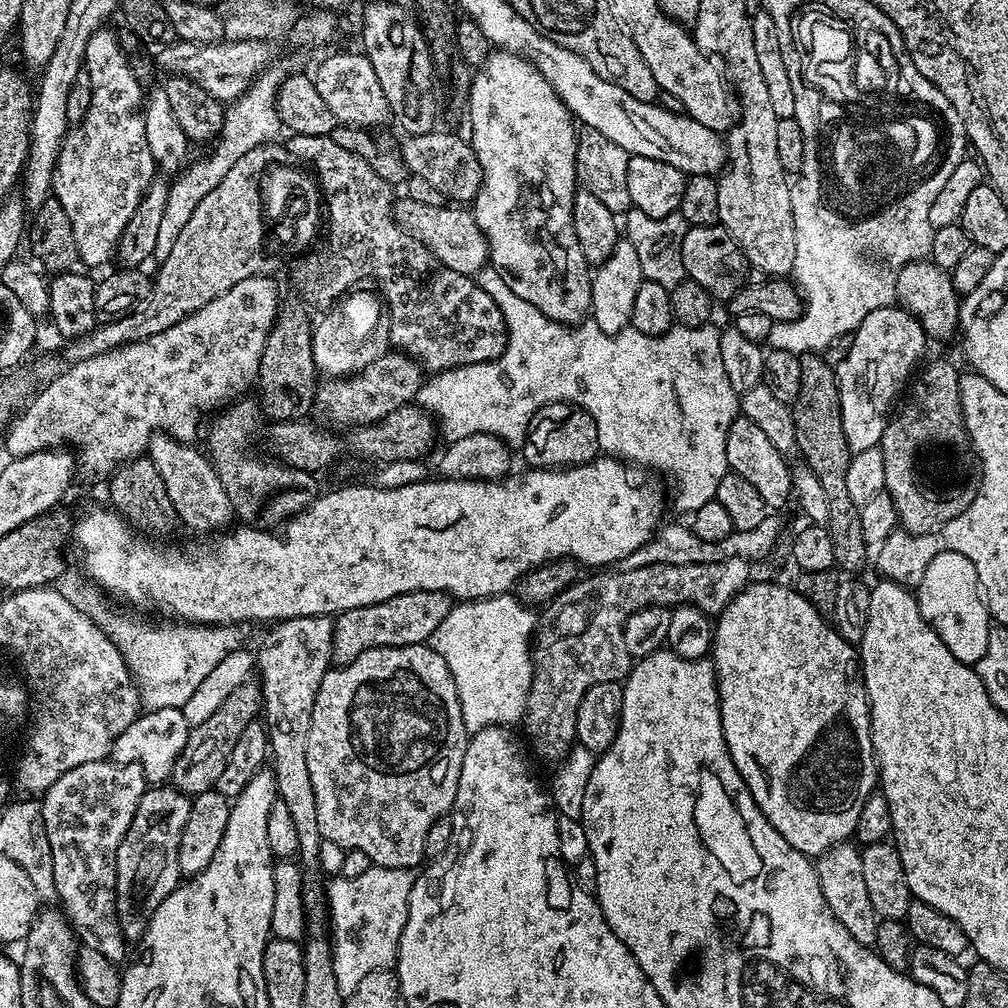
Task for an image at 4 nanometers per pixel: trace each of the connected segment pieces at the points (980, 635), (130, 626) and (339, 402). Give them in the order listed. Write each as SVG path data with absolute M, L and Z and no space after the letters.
M943 552L926 566L922 582L915 588L914 595L922 618L946 642L946 650L958 658L958 662L975 665L986 654L986 642L990 638L990 613L982 595L980 579L974 570L974 562L962 554Z
M65 579L58 590L90 617L95 624L118 646L122 658L132 671L136 689L140 692L140 702L145 709L178 708L189 701L194 690L205 681L206 676L218 662L231 651L239 649L242 642L235 627L209 626L187 622L164 622L159 628L156 624L143 624L124 612L115 612L104 605L101 589L91 583L83 584L80 580Z
M389 352L355 374L325 379L317 387L314 408L330 423L337 424L332 425L337 429L351 430L361 424L377 424L379 420L386 418L386 414L398 410L404 404L413 403L423 381L423 369L411 356Z

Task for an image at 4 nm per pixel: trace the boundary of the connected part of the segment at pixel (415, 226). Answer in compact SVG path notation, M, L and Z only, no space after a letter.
M401 198L395 201L394 215L401 228L430 249L438 262L450 266L450 270L475 277L489 263L488 243L475 215L467 207L449 206L447 203L442 206L425 206L422 202Z

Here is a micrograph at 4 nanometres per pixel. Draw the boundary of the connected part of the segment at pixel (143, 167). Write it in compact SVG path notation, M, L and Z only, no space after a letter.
M100 28L90 38L90 42L86 42L84 68L92 87L90 106L84 115L83 124L75 125L64 137L64 145L60 148L52 175L52 196L62 206L62 210L66 210L70 226L74 226L74 242L78 246L80 264L89 264L92 268L115 257L116 244L126 230L126 222L130 222L134 210L138 210L138 202L142 202L144 192L158 172L156 160L150 154L150 146L146 146L146 92L138 78L134 78L134 70L130 70L119 35L115 31L112 33L110 28Z

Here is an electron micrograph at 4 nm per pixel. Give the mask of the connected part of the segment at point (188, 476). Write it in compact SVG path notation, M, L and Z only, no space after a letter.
M157 432L148 440L146 455L154 462L158 474L162 474L166 494L170 494L170 502L174 502L177 521L183 527L185 524L196 532L212 532L215 528L224 527L227 529L233 523L231 520L234 520L230 494L226 494L226 486L222 486L211 459L201 449L200 453L192 447L196 446L183 440L176 440L166 432Z

